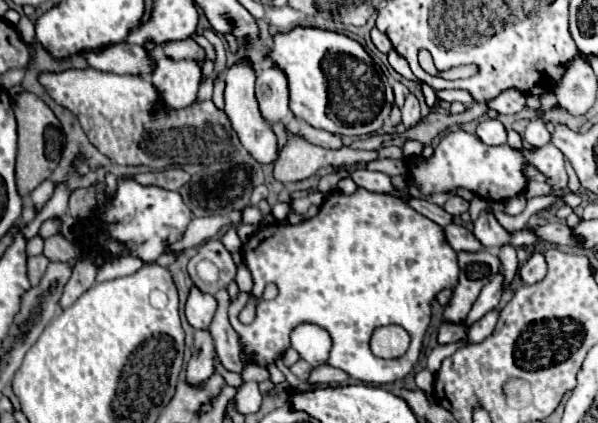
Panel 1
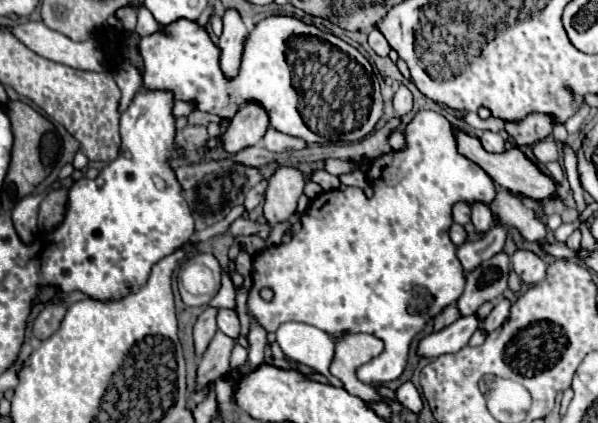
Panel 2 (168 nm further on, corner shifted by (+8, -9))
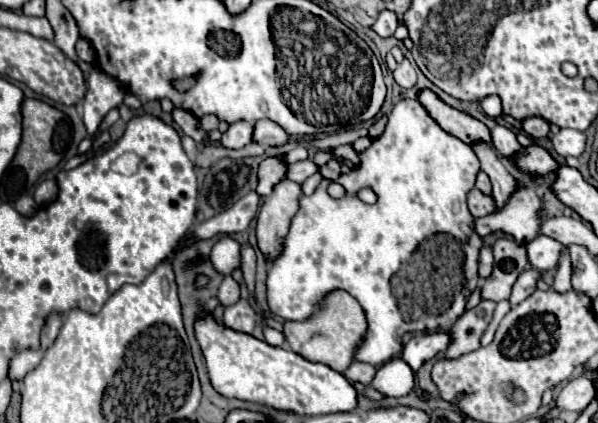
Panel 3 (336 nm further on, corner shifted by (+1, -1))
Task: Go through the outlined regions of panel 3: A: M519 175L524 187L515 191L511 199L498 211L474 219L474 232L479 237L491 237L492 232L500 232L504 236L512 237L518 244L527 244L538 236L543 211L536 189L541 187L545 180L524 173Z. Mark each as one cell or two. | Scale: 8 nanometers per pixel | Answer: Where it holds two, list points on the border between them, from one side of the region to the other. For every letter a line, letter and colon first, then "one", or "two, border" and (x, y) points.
A: one

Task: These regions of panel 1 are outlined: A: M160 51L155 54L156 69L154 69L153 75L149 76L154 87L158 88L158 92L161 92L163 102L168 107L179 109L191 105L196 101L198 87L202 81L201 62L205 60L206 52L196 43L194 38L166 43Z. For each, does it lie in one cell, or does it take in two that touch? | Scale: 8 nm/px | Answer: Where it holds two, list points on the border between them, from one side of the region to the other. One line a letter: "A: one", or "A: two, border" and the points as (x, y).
A: two, border (161, 52), (173, 58), (193, 58), (200, 62)

